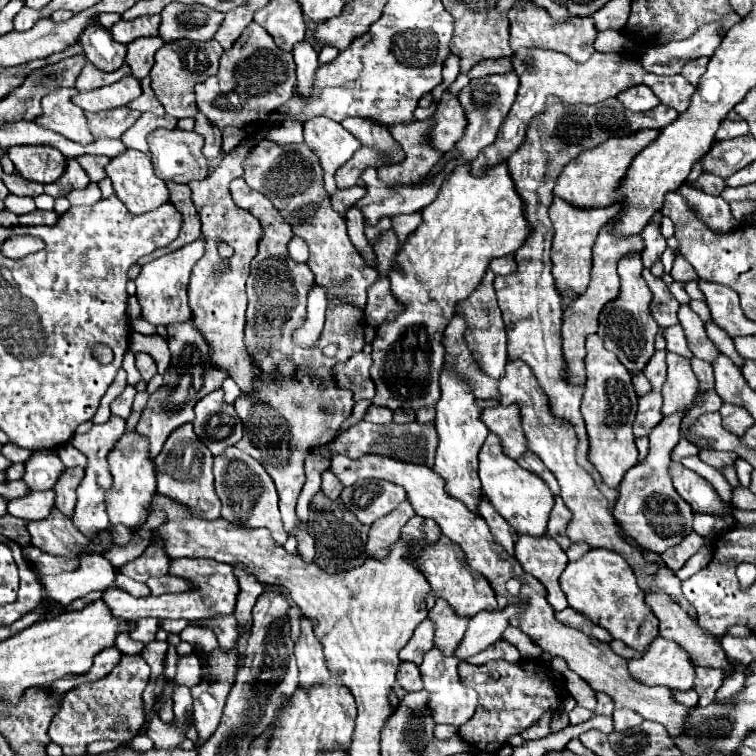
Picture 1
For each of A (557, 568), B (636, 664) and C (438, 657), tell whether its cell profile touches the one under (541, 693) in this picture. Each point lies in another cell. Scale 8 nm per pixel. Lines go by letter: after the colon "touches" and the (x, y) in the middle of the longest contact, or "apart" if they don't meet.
A: apart
B: apart
C: touches (471, 688)

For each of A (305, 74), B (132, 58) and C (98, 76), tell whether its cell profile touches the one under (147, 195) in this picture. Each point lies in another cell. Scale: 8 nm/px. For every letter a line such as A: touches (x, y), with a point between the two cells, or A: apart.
A: apart
B: apart
C: apart

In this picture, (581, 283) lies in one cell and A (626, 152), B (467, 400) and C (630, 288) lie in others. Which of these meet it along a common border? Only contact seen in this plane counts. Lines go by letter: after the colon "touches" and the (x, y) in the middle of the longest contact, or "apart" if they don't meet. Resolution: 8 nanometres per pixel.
A: touches (582, 209)
B: apart
C: apart

